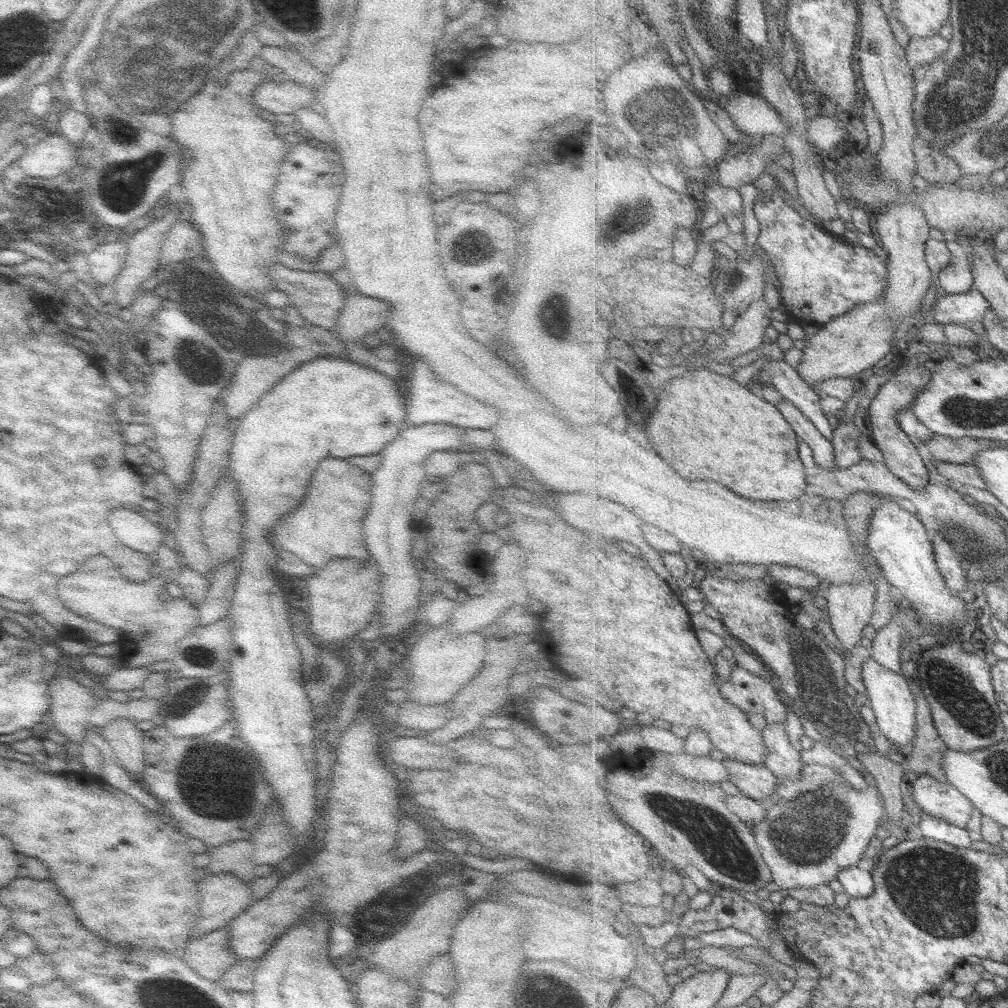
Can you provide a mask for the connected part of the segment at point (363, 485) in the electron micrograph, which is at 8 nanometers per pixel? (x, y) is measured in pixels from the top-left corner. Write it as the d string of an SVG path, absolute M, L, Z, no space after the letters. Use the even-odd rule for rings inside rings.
M326 458L315 472L304 502L275 524L274 539L314 568L322 568L334 558L356 558L366 562L370 552L362 530L372 502L371 472L347 458Z

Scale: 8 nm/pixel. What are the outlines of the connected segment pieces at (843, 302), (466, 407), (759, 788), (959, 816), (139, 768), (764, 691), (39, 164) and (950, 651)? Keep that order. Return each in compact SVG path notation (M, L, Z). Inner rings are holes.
M760 192L762 195L754 209L761 225L756 246L763 248L773 263L790 321L802 326L823 326L852 309L882 298L888 286L888 260L880 258L872 249L854 248L842 236L806 220L777 192Z
M416 360L414 374L408 376L409 386L403 389L408 392L405 398L405 407L408 416L405 416L407 425L422 426L428 423L444 422L444 424L456 424L460 428L492 428L498 422L498 410L494 406L488 406L484 402L478 402L476 398L464 394L462 390L444 382L424 360Z
M738 760L725 761L731 772L731 780L742 794L768 803L777 793L779 778L766 765L748 764Z
M921 776L913 785L913 796L923 813L968 829L975 803L949 781Z
M116 718L103 728L101 734L126 770L142 782L146 759L143 731L136 726L136 721Z
M733 665L732 674L721 684L721 691L728 702L742 708L750 716L762 714L766 716L769 724L788 721L788 707L782 702L774 684L766 682L764 677L741 673Z
M61 133L26 148L19 161L21 169L32 178L54 178L79 166L75 146Z
M962 637L928 650L918 650L914 658L920 668L919 682L926 690L934 724L941 738L952 750L972 753L1005 742L1006 726L998 704L995 683L992 682L993 666L986 662L983 648L980 652L966 650Z

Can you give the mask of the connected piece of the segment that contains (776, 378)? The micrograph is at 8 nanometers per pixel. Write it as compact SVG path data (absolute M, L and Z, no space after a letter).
M785 360L773 361L764 365L773 372L773 386L784 396L785 400L795 404L831 441L835 437L828 414L822 410L821 394L813 389L800 374L797 368Z

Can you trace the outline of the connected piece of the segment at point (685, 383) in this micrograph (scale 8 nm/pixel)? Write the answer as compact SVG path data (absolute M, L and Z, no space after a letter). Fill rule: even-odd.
M707 367L696 368L690 371L686 376L672 376L664 388L659 392L660 408L654 412L652 422L648 426L648 436L652 440L652 444L658 448L660 454L664 454L664 458L668 458L668 462L672 462L672 466L676 466L676 470L680 470L680 474L684 474L684 478L700 478L700 480L716 480L716 482L724 482L724 486L732 486L732 490L736 490L736 494L744 494L744 498L756 498L756 500L799 500L809 491L809 477L804 462L800 459L800 438L795 427L788 422L787 416L778 405L771 404L762 397L760 393L751 385L739 384L731 377L724 376L712 372ZM666 402L672 402L672 408L666 408Z

